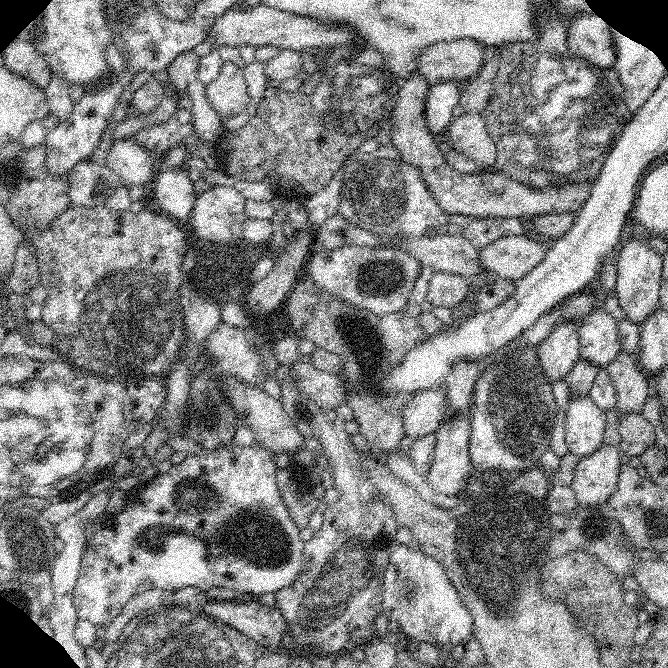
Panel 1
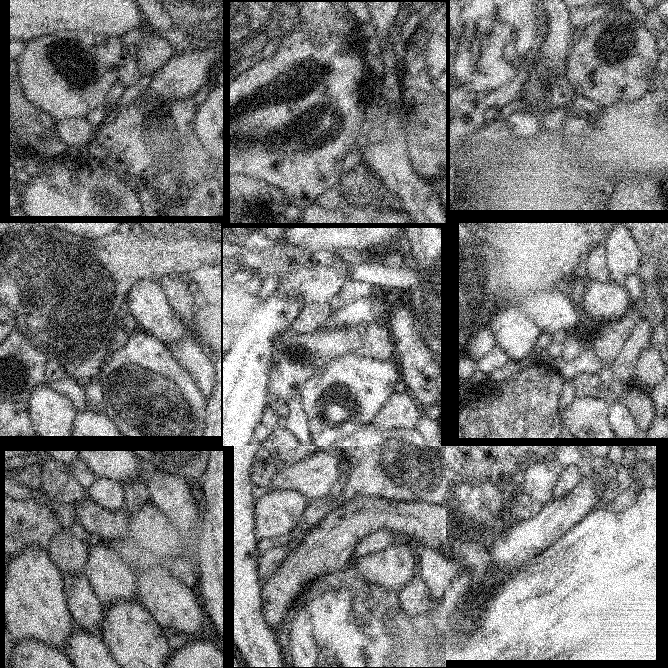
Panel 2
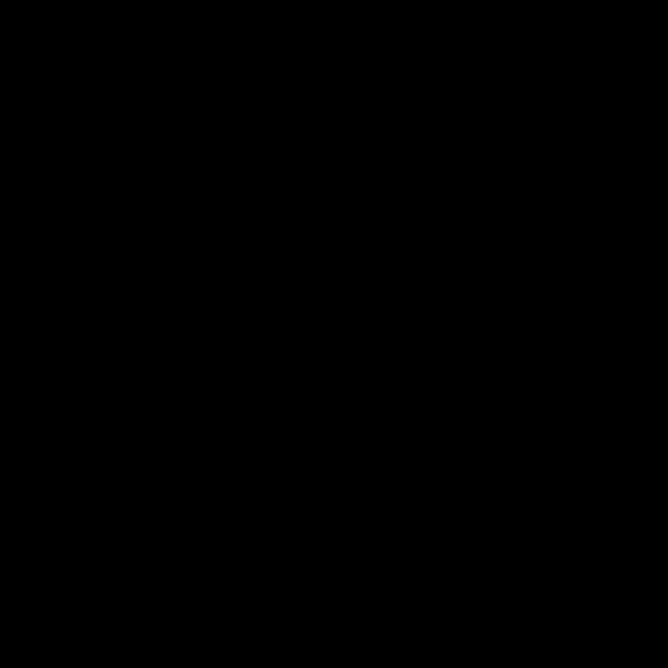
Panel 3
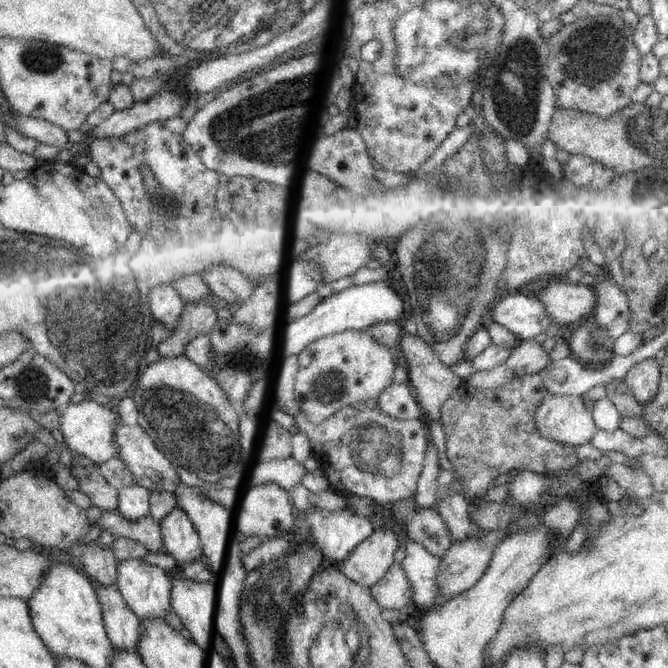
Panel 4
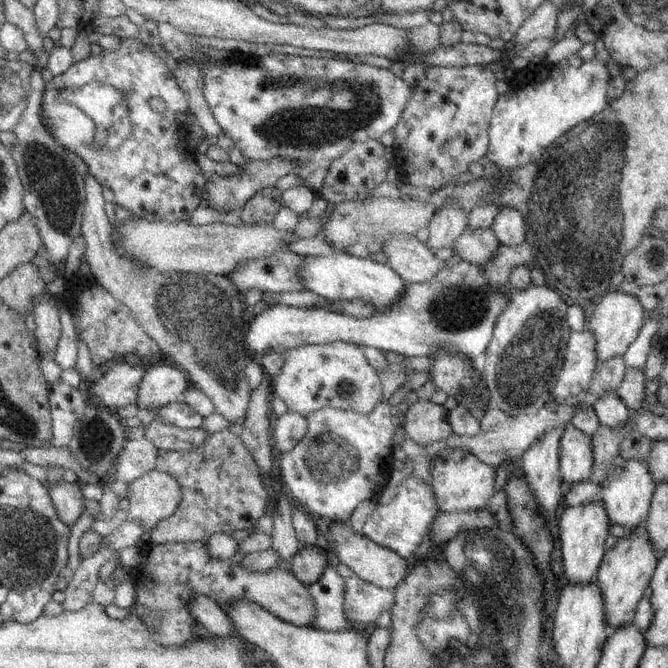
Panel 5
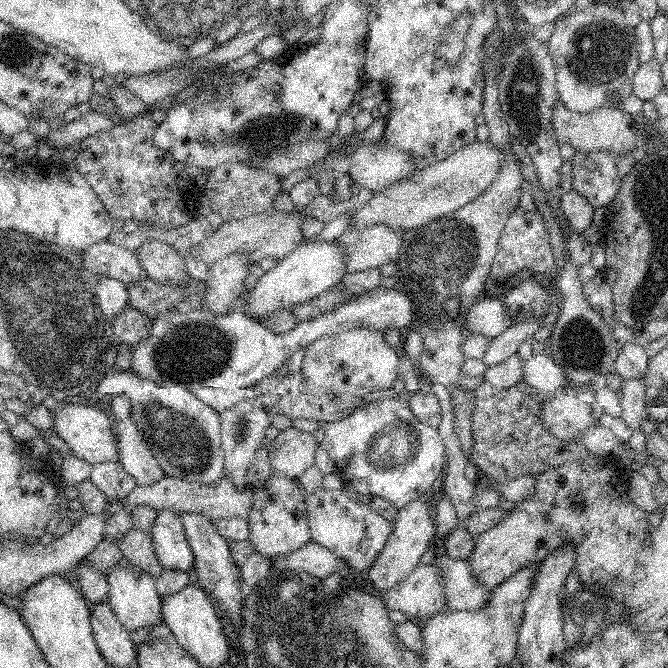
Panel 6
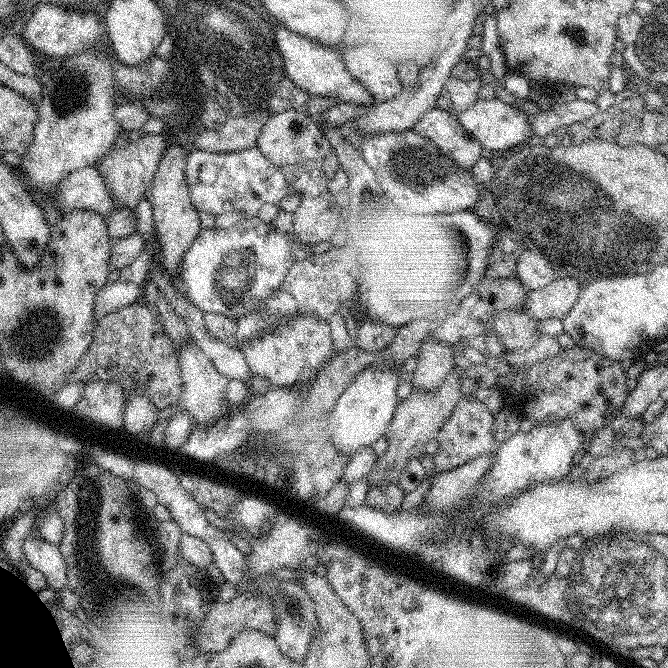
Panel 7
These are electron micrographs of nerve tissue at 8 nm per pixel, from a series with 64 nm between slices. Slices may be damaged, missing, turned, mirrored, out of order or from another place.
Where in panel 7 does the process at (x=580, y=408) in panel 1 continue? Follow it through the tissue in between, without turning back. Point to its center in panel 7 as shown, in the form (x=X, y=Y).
(x=438, y=124)

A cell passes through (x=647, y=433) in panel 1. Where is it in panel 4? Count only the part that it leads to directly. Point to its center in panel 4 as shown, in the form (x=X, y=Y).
(x=103, y=495)

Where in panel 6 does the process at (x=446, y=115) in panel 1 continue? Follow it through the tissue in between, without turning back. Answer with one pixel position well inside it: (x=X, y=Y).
(x=465, y=594)

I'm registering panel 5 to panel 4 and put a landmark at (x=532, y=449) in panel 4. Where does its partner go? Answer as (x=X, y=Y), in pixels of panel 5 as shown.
(x=190, y=519)

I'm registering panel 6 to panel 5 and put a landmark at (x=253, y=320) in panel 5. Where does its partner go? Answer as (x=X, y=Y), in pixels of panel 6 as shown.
(x=390, y=290)

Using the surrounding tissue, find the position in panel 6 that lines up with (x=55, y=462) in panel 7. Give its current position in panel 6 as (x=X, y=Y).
(x=658, y=345)

